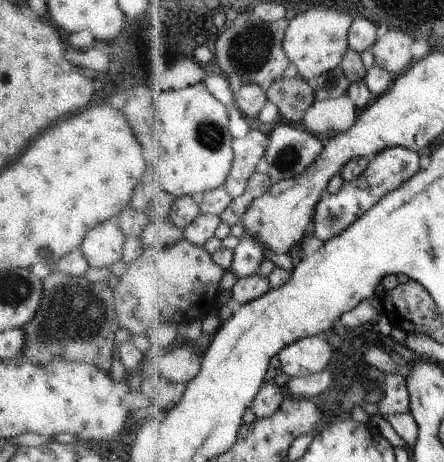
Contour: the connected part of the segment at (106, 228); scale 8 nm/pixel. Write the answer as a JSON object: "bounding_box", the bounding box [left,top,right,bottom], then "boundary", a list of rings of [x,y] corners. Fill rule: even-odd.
{"bounding_box":[79,219,125,268],"boundary":[[[108,219],[89,230],[79,247],[92,268],[110,268],[123,258],[125,239],[119,224]]]}

